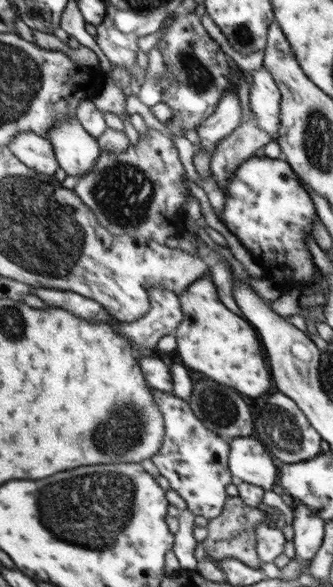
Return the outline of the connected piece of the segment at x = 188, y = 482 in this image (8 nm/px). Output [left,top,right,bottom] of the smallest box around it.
[151,388,237,519]

